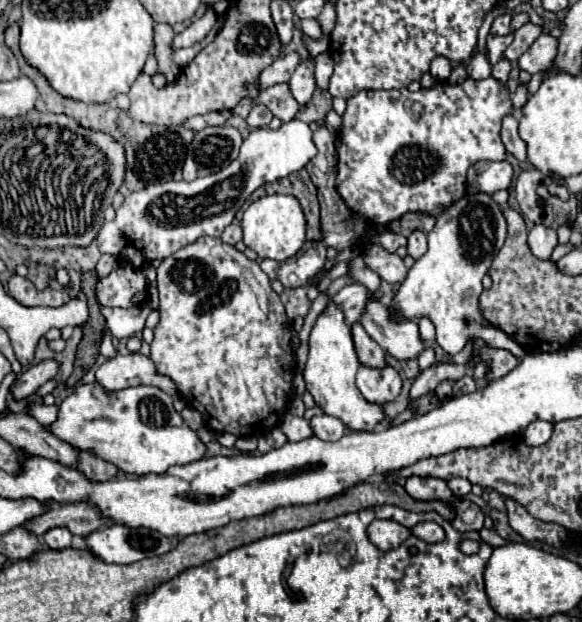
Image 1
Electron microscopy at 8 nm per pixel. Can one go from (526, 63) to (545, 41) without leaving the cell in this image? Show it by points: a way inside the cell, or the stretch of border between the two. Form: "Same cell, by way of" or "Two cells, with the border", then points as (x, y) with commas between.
Same cell, by way of (531, 66)

